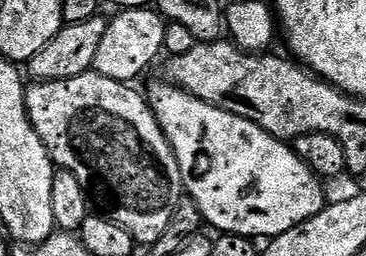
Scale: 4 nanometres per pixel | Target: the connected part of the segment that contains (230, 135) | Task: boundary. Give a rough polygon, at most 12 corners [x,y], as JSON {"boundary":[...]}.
{"boundary":[[175,87],[146,100],[201,218],[271,239],[324,210],[289,142]]}

